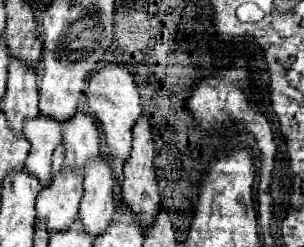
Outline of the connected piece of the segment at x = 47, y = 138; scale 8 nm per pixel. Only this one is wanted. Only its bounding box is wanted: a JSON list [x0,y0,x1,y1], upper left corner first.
[23,117,61,185]

